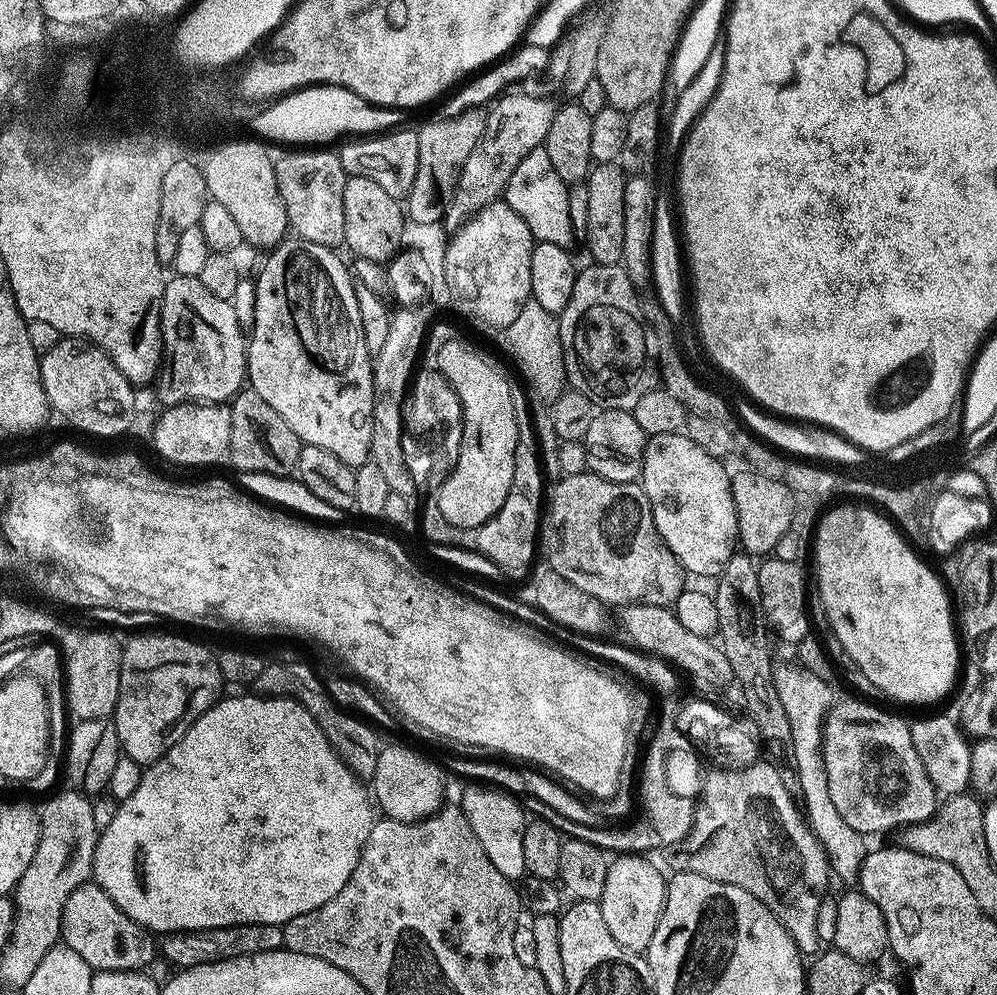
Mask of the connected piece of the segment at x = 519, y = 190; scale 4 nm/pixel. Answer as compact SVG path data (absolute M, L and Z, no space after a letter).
M543 146L527 154L514 174L510 175L509 184L503 190L502 200L526 222L533 241L552 242L554 246L571 249L574 229L570 222L570 202L568 201L569 185L554 171L554 165Z

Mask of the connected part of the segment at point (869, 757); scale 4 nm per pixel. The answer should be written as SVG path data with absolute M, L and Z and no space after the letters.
M844 700L833 703L828 709L824 724L822 727L822 753L824 756L824 766L826 768L826 782L830 786L830 802L834 802L838 814L842 814L845 828L851 828L853 833L860 832L886 832L890 828L901 829L909 824L917 824L936 812L938 807L938 793L936 787L930 782L930 778L926 774L926 766L922 766L922 758L918 758L918 750L914 750L914 742L912 741L912 729L907 723L903 724L896 716L891 716L888 712L883 712L880 708L875 708L872 704L867 704L864 700Z

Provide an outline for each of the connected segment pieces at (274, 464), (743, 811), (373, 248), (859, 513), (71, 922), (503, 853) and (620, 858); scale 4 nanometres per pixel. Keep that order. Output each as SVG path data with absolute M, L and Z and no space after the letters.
M250 386L236 393L230 401L230 446L227 459L237 468L237 473L261 472L262 474L291 477L298 466L301 442L298 434L286 426L286 421L270 407Z
M749 762L744 767L726 766L726 768L720 768L717 772L712 772L703 777L698 793L698 801L700 805L696 804L694 808L694 815L692 818L692 829L689 830L689 834L682 840L678 847L672 853L676 852L672 856L672 868L678 872L693 872L694 874L702 874L706 878L714 878L714 882L726 882L727 884L733 884L738 886L742 890L746 890L750 894L754 894L754 898L758 898L762 902L762 906L766 906L774 915L778 918L778 922L782 922L782 926L791 936L794 938L794 942L798 946L798 950L805 957L812 958L817 955L818 949L821 947L821 940L818 936L818 930L816 929L816 923L818 922L818 910L821 897L825 895L829 877L826 875L825 869L828 868L828 855L820 847L819 842L813 836L811 829L806 825L805 819L796 810L797 801L793 798L793 795L789 794L786 790L786 786L783 785L780 770L775 768L774 765L769 762Z
M348 176L346 186L342 190L342 206L346 214L344 244L353 252L353 257L384 264L401 251L406 212L401 201L386 194L386 190L378 186L378 182L370 182L370 178L361 176Z
M848 504L845 508L832 508L820 520L816 532L814 528L814 560L816 556L816 584L820 587L822 611L828 615L828 626L834 630L838 642L846 650L849 661L860 667L860 672L880 692L885 692L892 700L900 704L932 704L940 700L956 684L956 671L962 664L962 648L958 643L958 628L954 623L954 608L948 601L948 592L944 584L916 557L917 549L902 535L900 528L887 515L881 514L875 507L855 508Z
M95 882L80 884L70 894L70 898L66 898L60 934L63 947L86 958L95 971L136 970L143 965L140 963L144 960L145 933Z
M472 782L468 786L461 794L458 806L463 810L466 822L470 822L470 830L474 830L478 842L482 842L482 850L486 850L490 862L494 862L494 867L506 879L513 882L523 881L526 875L526 858L522 851L522 834L526 823L525 805L517 797L495 786L485 786L480 782Z
M640 854L617 855L608 865L606 890L602 890L598 901L606 930L614 934L614 942L641 954L647 953L650 938L654 938L654 930L658 930L658 918L662 918L668 893L666 876L644 859L648 858Z

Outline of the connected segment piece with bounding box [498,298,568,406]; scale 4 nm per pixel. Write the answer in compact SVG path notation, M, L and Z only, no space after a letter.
M529 299L518 310L518 318L510 322L510 326L499 333L500 348L516 363L520 376L525 380L527 391L544 403L552 405L566 390L568 375L564 369L564 355L562 354L562 338L560 337L560 321L557 313L542 310L538 302Z

